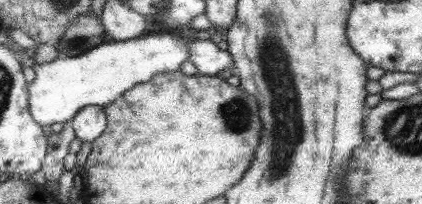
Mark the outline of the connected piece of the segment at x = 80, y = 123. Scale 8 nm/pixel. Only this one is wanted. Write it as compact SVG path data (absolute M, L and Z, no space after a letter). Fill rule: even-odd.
M86 105L74 115L69 124L73 128L75 139L82 142L94 142L106 128L103 109L96 105Z

